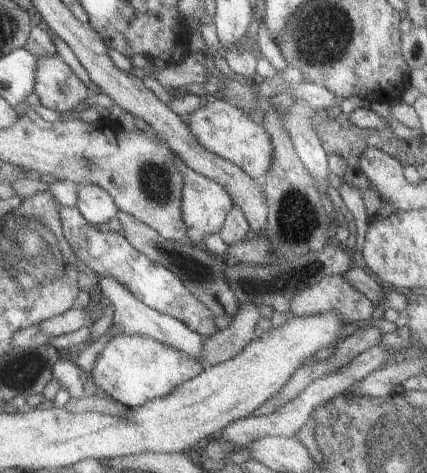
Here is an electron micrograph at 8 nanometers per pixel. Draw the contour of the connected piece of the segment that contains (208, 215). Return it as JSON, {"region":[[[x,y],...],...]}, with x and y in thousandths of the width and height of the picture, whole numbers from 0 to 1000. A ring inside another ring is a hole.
{"region":[[[426,342],[415,353],[429,381],[422,463],[436,474],[438,510],[454,518],[473,518],[482,499],[513,490],[529,455],[550,431],[536,404],[518,387],[440,355]]]}

